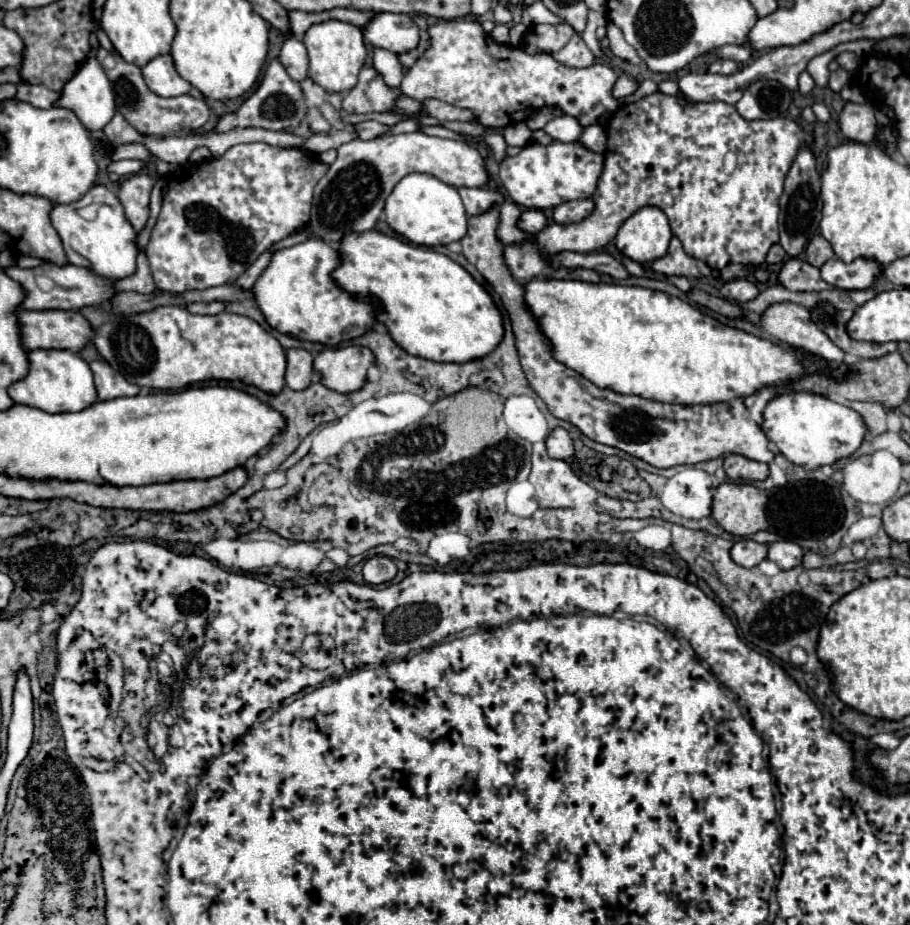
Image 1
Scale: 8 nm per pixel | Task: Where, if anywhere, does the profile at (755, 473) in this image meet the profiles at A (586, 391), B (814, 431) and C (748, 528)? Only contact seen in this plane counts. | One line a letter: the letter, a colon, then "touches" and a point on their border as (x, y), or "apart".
A: touches (745, 457)
B: apart
C: touches (740, 481)

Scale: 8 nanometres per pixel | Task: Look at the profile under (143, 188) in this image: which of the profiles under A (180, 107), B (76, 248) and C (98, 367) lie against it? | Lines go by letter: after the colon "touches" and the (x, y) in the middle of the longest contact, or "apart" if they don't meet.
A: apart
B: touches (126, 214)
C: apart

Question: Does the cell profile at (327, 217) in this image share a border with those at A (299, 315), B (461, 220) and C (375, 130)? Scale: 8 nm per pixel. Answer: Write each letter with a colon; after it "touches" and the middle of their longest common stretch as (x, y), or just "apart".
A: touches (328, 242)
B: touches (410, 174)
C: touches (372, 138)

